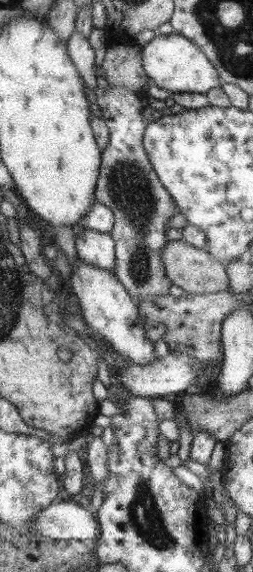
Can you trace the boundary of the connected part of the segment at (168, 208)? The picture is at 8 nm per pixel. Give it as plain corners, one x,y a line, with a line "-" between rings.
108,84
106,91
96,87
96,108
109,130
109,139
103,149
99,179
96,181
96,202
108,207
114,222
109,235
115,245
113,273
138,305
140,300
154,300
166,296
171,281
167,279
162,261
162,248
168,240
164,231
169,229
168,218
178,212
170,193
163,187
142,145
146,120
142,119
145,105
142,94

